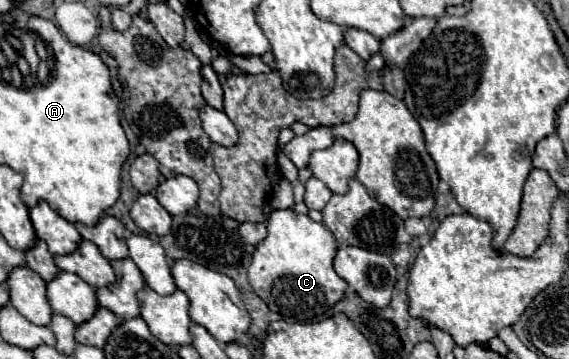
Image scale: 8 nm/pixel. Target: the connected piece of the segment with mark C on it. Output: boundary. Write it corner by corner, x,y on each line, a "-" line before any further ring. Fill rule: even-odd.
277,209
269,217
267,239
263,239
249,265
249,283
267,307
285,319
315,321
343,299
347,283
335,273
333,259
337,241
323,225
293,209

